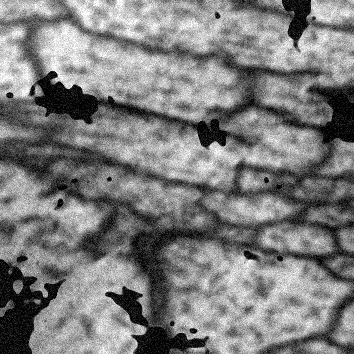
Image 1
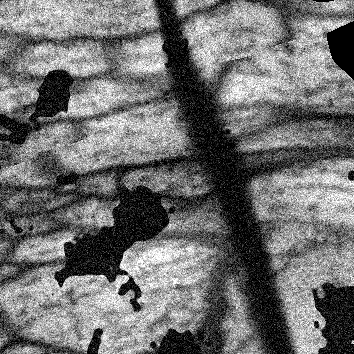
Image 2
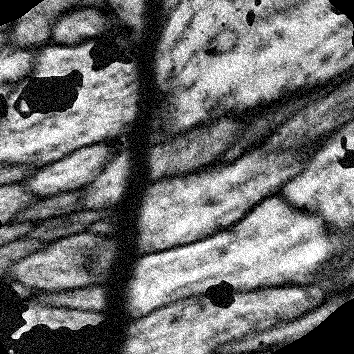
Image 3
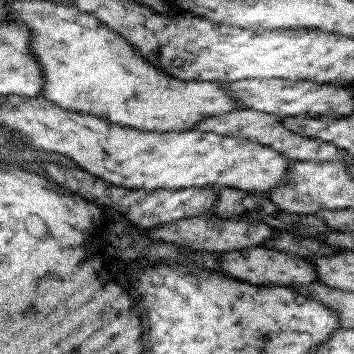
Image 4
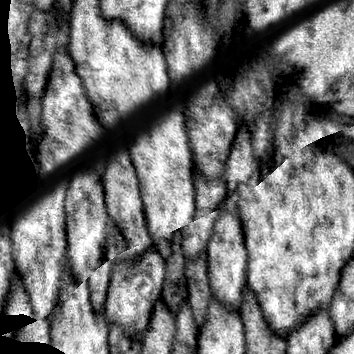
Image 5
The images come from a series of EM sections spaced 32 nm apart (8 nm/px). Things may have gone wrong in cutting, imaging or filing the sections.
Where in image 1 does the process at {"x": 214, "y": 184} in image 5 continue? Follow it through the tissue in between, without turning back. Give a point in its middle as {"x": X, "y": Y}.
{"x": 249, "y": 182}

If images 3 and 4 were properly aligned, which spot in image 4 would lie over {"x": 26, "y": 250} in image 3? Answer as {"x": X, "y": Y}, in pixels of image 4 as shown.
{"x": 342, "y": 216}

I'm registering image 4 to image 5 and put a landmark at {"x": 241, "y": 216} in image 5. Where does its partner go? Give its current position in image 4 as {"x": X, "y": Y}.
{"x": 217, "y": 275}

